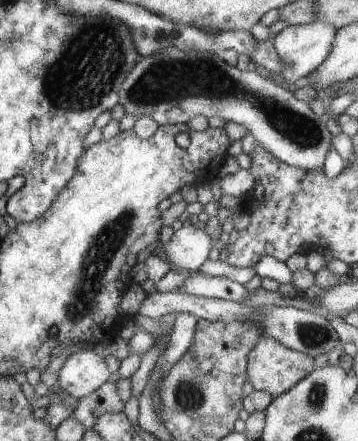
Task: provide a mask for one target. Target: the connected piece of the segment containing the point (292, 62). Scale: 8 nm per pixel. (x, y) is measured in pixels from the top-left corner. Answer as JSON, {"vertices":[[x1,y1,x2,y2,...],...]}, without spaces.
{"vertices":[[315,21,304,25,286,26,272,41,275,50,279,53,280,62,282,63,281,76,291,87,293,82,297,82,303,76,310,74,318,69,326,61,334,49,335,39,338,37,340,30,331,23]]}

